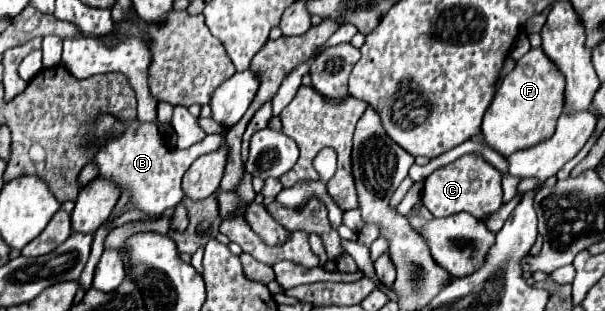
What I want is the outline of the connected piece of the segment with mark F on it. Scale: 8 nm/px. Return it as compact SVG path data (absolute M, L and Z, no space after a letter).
M531 48L517 66L503 78L495 92L491 106L487 108L481 124L483 140L501 156L527 150L543 140L549 140L555 132L557 118L563 112L563 76L551 60L547 60L541 48Z

